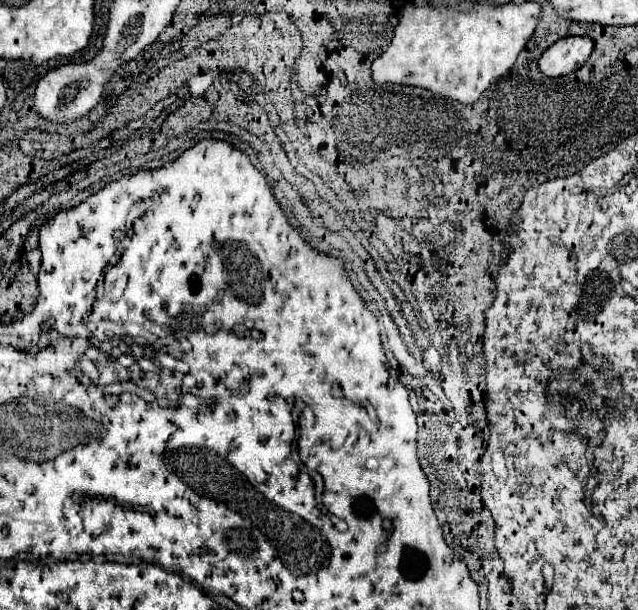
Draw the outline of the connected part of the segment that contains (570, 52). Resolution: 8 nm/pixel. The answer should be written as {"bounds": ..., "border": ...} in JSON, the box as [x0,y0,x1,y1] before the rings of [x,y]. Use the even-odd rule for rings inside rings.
{"bounds":[538,36,594,78],"border":[[[566,36],[552,44],[538,60],[538,68],[548,78],[568,76],[592,54],[594,42],[588,36]]]}

